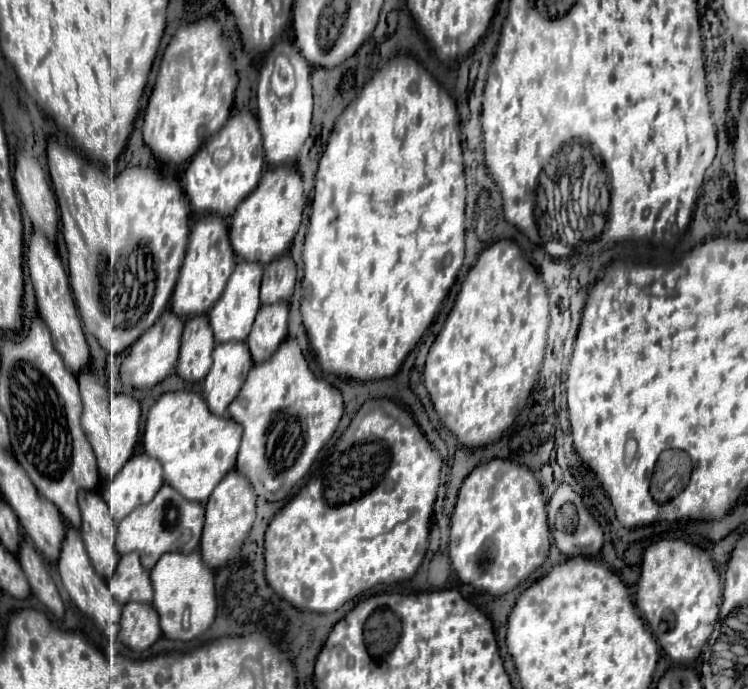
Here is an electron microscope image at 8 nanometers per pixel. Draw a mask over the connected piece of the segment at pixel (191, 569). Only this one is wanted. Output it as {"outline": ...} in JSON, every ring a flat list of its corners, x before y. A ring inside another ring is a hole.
{"outline":[[198,551,184,555,184,553,166,553,160,557,160,561,154,565,154,569,150,571,150,581,152,581,152,589,154,589,154,609,160,617,160,629,162,635,166,639,174,639,174,641,192,641,194,637,202,635,214,621,216,615,216,595,214,595,214,573,212,569,208,569,200,557],[184,609,190,611,190,629,186,631,182,627,182,613]]}

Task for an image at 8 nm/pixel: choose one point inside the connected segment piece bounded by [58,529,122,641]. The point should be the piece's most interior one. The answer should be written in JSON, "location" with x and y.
{"location":[88,591]}

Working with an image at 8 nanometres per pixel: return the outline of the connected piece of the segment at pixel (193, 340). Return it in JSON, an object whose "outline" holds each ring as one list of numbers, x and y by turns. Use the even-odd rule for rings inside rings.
{"outline":[[200,315,200,319,188,319,184,325,182,347,176,365,178,377,188,383,202,381,210,371,214,347,216,341,206,315]]}

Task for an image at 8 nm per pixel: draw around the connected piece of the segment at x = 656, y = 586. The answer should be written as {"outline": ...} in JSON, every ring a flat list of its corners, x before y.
{"outline":[[662,539,644,553,636,607,672,663,694,661,714,631,722,603,720,575,708,551,680,539]]}

